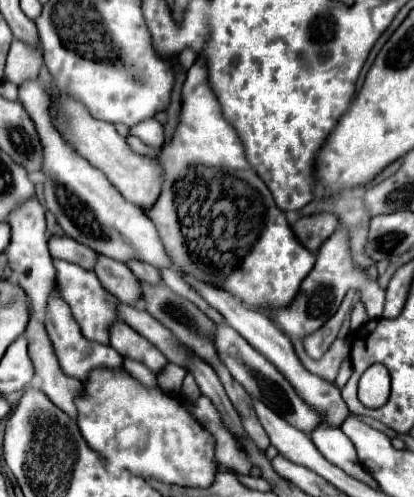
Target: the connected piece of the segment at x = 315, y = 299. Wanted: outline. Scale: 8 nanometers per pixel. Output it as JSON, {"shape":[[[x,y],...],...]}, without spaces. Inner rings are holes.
{"shape":[[[339,228],[319,248],[317,262],[315,262],[313,270],[307,274],[307,278],[303,280],[301,292],[297,294],[295,302],[289,308],[273,310],[275,322],[291,338],[293,344],[299,344],[305,334],[311,334],[317,326],[323,326],[337,312],[337,308],[339,308],[339,304],[341,304],[341,300],[343,300],[343,296],[345,296],[347,290],[361,290],[363,298],[365,298],[365,306],[369,306],[369,314],[373,314],[375,318],[381,316],[383,302],[385,302],[385,292],[375,282],[369,282],[367,276],[365,276],[365,272],[361,272],[353,264],[349,242],[347,242],[347,232],[343,228]],[[381,292],[383,292],[383,296],[381,296]]]}

